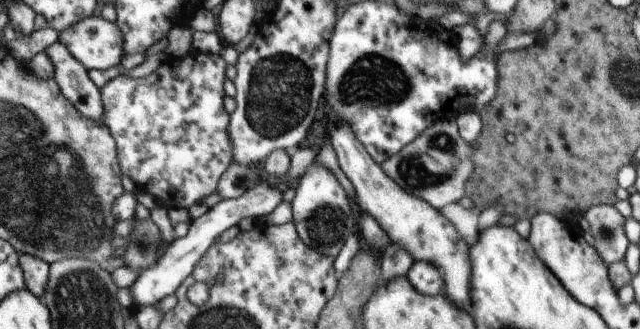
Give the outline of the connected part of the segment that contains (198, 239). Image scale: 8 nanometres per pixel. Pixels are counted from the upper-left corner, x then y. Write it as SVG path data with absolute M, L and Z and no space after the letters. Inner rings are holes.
M264 182L256 185L253 189L248 189L241 197L221 200L207 213L192 220L187 235L170 243L160 260L143 270L137 281L129 287L131 293L133 293L133 309L158 304L163 297L175 294L176 289L191 275L194 265L197 265L197 262L205 255L205 252L211 247L217 236L221 235L229 227L238 225L239 221L245 219L245 217L255 219L269 215L283 201L283 192L284 188L274 188Z

